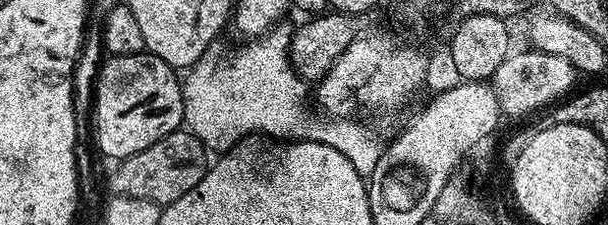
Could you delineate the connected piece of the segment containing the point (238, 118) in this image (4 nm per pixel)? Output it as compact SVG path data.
M279 25L253 41L243 42L246 44L236 48L231 55L217 49L203 53L187 74L191 75L184 79L182 121L185 130L192 132L211 152L217 153L237 148L245 140L242 138L253 131L282 139L278 141L332 145L332 149L344 153L344 157L352 161L356 173L369 177L382 156L383 140L378 140L368 128L358 123L360 121L335 119L315 110L311 96L310 99L306 96L306 80L298 76L290 64L291 34L289 26Z

